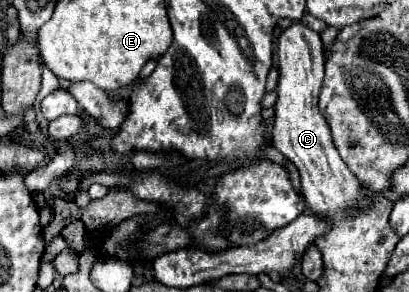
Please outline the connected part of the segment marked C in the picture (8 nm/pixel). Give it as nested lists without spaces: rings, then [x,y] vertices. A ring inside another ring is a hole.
[[[301,19],[293,21],[291,27],[279,35],[277,55],[281,79],[277,85],[279,99],[275,103],[275,125],[271,131],[273,145],[299,169],[301,191],[305,193],[307,207],[319,215],[341,215],[341,211],[351,205],[351,199],[359,195],[359,181],[339,157],[331,141],[329,125],[317,107],[325,71],[321,35]]]

